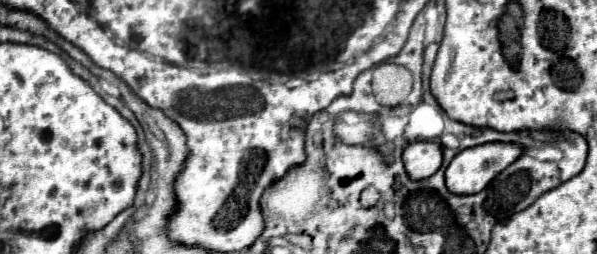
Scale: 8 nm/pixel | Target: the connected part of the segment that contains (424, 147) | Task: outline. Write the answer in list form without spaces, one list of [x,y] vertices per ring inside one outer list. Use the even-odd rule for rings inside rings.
[[[410,142],[402,152],[404,168],[410,178],[430,178],[442,166],[442,148],[436,142]]]

